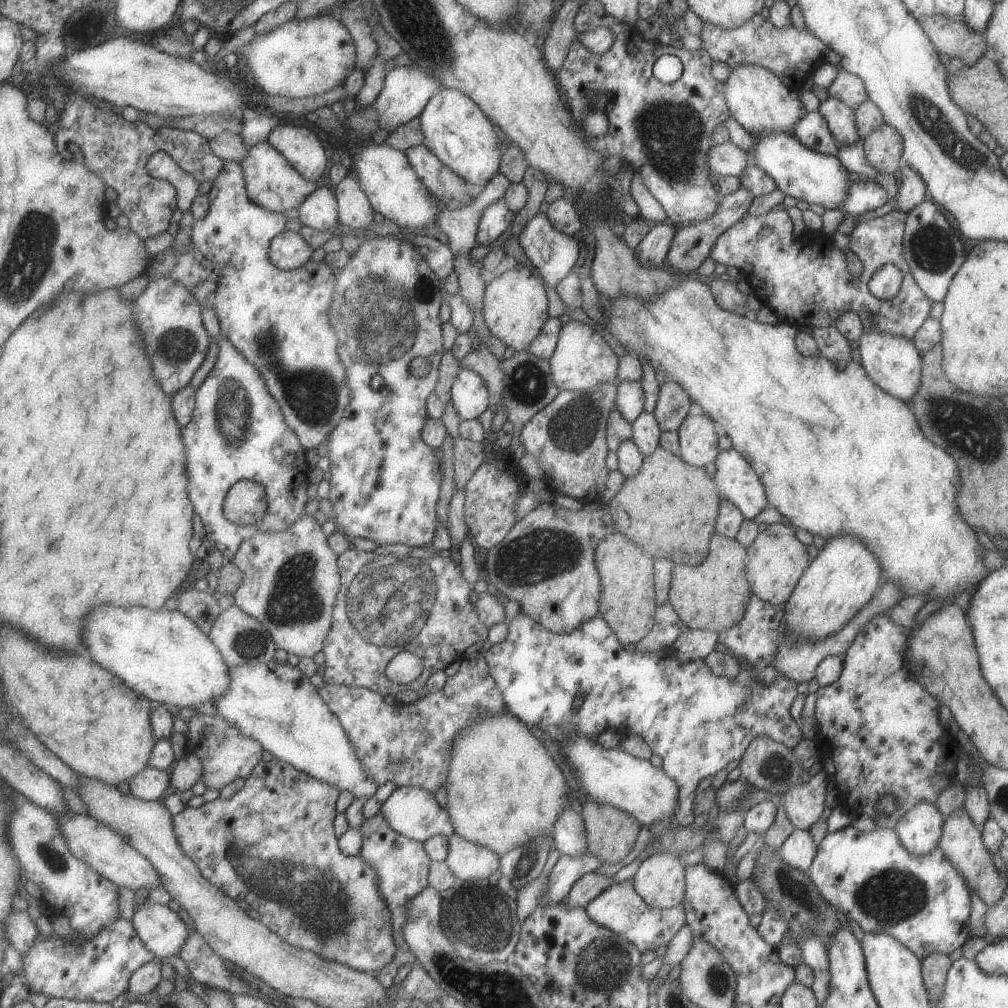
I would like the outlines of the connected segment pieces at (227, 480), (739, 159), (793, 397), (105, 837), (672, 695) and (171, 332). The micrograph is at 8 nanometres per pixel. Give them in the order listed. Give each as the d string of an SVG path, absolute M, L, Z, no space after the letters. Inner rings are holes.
M221 335L221 342L218 342L218 346L220 350L214 367L198 389L194 419L191 420L187 426L182 427L182 430L183 440L185 440L187 444L187 454L189 454L187 466L190 476L190 498L195 506L196 514L204 524L205 538L214 542L215 546L224 554L227 560L233 561L237 552L239 552L239 549L242 547L242 544L245 543L247 539L253 538L253 536L259 534L259 532L285 532L286 530L291 530L291 526L293 526L297 520L301 520L303 516L305 516L305 505L310 499L309 496L307 496L307 488L309 488L309 484L311 484L309 482L309 472L311 469L307 463L307 456L305 456L307 449L303 446L302 441L299 436L297 436L294 429L287 424L286 416L283 414L278 400L275 400L275 397L271 394L270 388L267 386L267 381L262 377L261 371L255 368L255 365L251 364L251 361L247 360L247 357L244 357L243 353L239 352L239 349L235 348L234 344L231 344L231 340L229 340L227 336ZM243 479L258 482L268 491L267 512L260 521L254 522L252 525L235 524L235 522L229 522L229 520L225 518L225 498L227 498L230 488Z
M733 142L712 144L707 150L707 164L711 171L723 176L737 176L750 165L749 156Z
M695 274L688 275L683 280L679 280L679 284L663 290L651 302L643 302L641 298L631 298L631 296L617 296L610 299L607 304L603 304L603 300L598 298L598 304L600 308L603 308L601 311L603 324L598 329L608 332L621 348L627 350L629 355L639 354L647 358L647 362L651 364L654 371L659 370L665 374L666 378L675 380L691 402L695 402L713 422L723 426L725 435L731 441L731 447L743 456L759 477L767 502L779 512L783 521L794 529L805 530L812 536L815 534L823 536L825 540L836 536L855 536L875 556L885 581L897 582L901 588L902 597L909 598L915 594L925 596L925 603L936 598L942 598L944 602L952 601L963 592L971 596L975 592L975 586L989 574L989 569L984 566L985 562L983 563L984 548L978 543L974 530L967 526L955 504L955 496L959 492L955 460L947 452L943 452L943 448L927 442L909 404L897 400L873 384L862 365L852 360L839 364L821 355L811 358L801 356L794 345L794 336L799 331L798 328L781 322L775 325L759 323L753 318L739 316L739 314L719 308L707 284L701 282Z
M67 810L65 814L54 814L58 816L59 826L63 831L63 836L67 837L67 844L70 844L71 852L83 860L85 864L90 865L95 872L101 876L107 877L113 884L119 885L129 890L139 890L147 888L149 891L155 891L162 884L162 876L158 868L142 852L125 840L123 834L115 832L114 828L109 828L107 824L99 822L97 818L87 813L75 814Z
M750 593L745 614L739 624L717 634L717 642L730 651L733 660L740 666L735 678L715 676L702 660L679 662L669 648L644 653L635 650L630 654L623 649L623 644L610 625L599 614L587 620L575 632L562 635L543 628L534 618L519 612L509 623L510 635L507 640L492 645L483 655L491 666L495 682L503 692L507 708L527 727L539 726L559 743L565 742L575 728L579 728L579 734L591 738L595 738L605 728L617 728L620 732L640 736L649 745L652 754L661 758L663 772L675 781L678 792L675 814L649 826L650 834L659 836L663 832L673 832L692 824L695 787L699 780L713 777L728 762L740 759L754 736L769 736L791 749L803 738L799 723L789 715L789 708L798 694L797 683L775 672L771 664L777 650L777 638L784 635L781 627L783 610L784 605L763 602ZM741 704L749 704L753 710L749 712L751 716L747 716L747 706L741 716Z
M167 276L159 280L150 278L146 289L133 304L135 322L143 326L143 332L147 334L147 354L151 356L151 364L155 364L155 376L159 376L159 384L163 384L163 390L173 396L187 387L207 358L211 338L201 318L205 305L199 302L190 288Z

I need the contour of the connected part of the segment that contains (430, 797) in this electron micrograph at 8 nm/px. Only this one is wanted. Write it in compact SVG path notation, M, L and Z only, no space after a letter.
M400 786L396 788L382 803L381 811L393 830L421 842L425 842L433 836L447 836L450 839L456 833L448 809L441 808L441 804L437 802L433 792L418 786Z

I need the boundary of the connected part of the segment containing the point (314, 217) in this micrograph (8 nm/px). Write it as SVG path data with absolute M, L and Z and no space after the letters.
M331 186L318 188L318 191L313 196L309 196L298 208L298 220L303 226L323 232L334 230L341 225L339 218L341 218L339 216L339 200L337 200L337 194L335 194L334 188Z

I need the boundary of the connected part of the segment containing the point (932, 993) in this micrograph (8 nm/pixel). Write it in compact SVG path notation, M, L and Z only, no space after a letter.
M931 953L927 958L920 960L924 986L933 1007L939 1004L939 998L943 994L943 985L950 964L948 955L941 953Z

